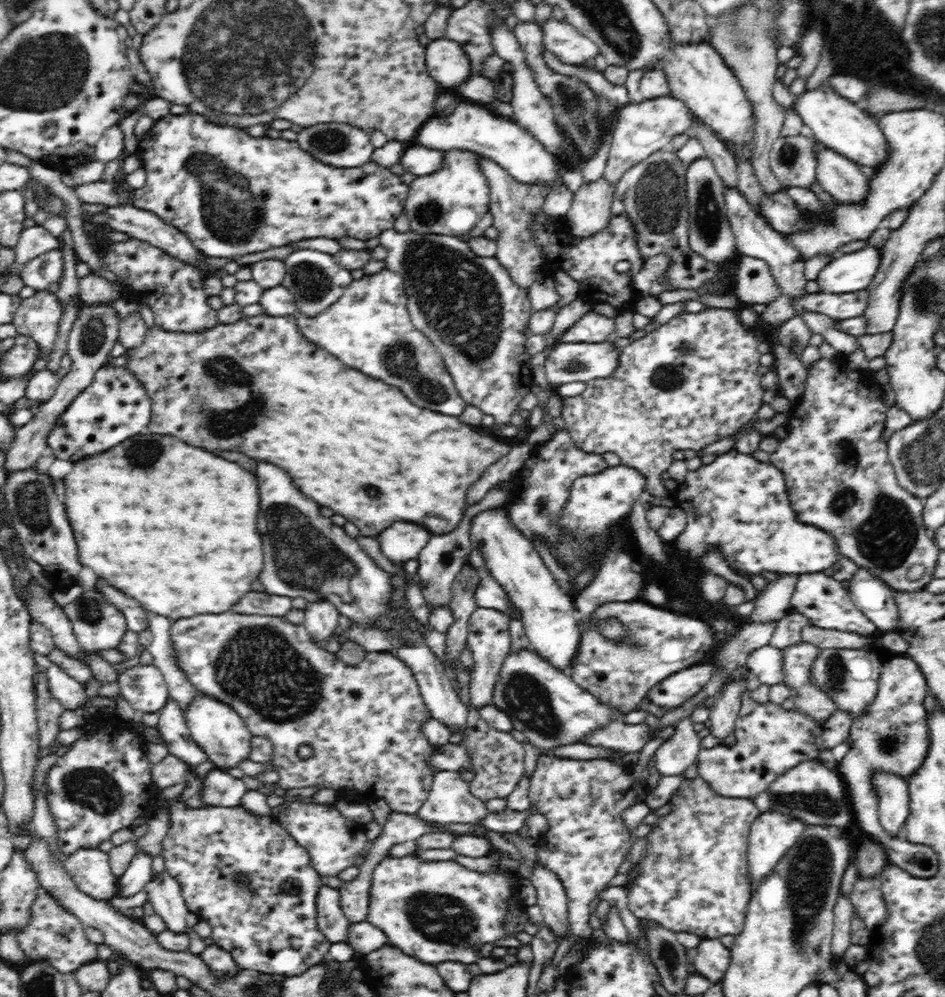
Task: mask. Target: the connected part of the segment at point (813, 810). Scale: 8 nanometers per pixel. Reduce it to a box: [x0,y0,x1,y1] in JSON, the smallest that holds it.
[752,759,854,829]

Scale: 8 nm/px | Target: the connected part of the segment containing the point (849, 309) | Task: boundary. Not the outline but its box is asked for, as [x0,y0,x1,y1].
[791,290,868,320]

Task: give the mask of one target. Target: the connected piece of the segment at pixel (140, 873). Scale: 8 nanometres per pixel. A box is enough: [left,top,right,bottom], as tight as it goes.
[116,852,153,897]

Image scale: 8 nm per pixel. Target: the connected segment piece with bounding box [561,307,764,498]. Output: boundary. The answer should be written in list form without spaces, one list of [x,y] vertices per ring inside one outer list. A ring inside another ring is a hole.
[[[706,308],[698,314],[683,312],[678,316],[669,320],[666,324],[660,325],[655,331],[646,333],[644,337],[632,341],[625,347],[620,348],[618,354],[618,368],[614,370],[614,374],[610,374],[608,378],[594,378],[585,385],[582,394],[578,396],[570,396],[570,398],[561,398],[562,410],[561,417],[566,422],[569,436],[572,438],[573,444],[582,449],[585,453],[600,454],[611,452],[620,457],[621,464],[636,469],[644,479],[646,479],[646,491],[656,498],[673,498],[673,494],[669,493],[662,481],[663,472],[667,472],[672,465],[671,455],[677,450],[702,450],[706,449],[710,444],[716,443],[725,437],[738,433],[746,423],[750,423],[756,418],[755,414],[762,406],[762,394],[764,392],[761,385],[761,376],[758,375],[760,368],[760,356],[758,344],[760,343],[751,329],[746,329],[742,325],[738,317],[737,309],[714,309]]]

